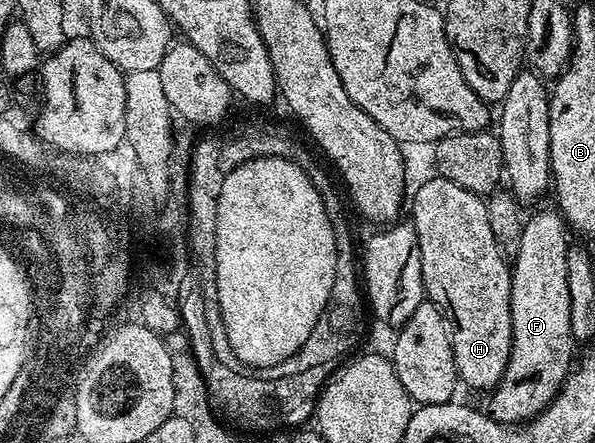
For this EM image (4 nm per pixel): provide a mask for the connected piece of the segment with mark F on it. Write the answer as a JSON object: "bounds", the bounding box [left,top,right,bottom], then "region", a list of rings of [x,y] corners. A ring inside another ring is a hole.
{"bounds":[486,206,578,426],"region":[[[549,206],[544,208],[541,212],[536,212],[527,217],[524,222],[524,229],[522,230],[522,246],[518,246],[518,254],[511,261],[510,267],[512,270],[512,285],[510,286],[510,310],[512,311],[512,349],[510,350],[510,358],[508,365],[504,371],[504,376],[500,379],[499,384],[491,391],[492,401],[486,405],[487,411],[490,413],[492,419],[497,420],[499,424],[511,424],[513,426],[523,426],[529,420],[543,410],[546,406],[550,406],[552,401],[556,399],[556,395],[564,387],[564,379],[574,367],[574,359],[572,355],[578,351],[578,345],[574,334],[570,330],[570,290],[566,287],[566,254],[570,247],[570,229],[564,222],[564,217],[560,215],[555,207]]]}

